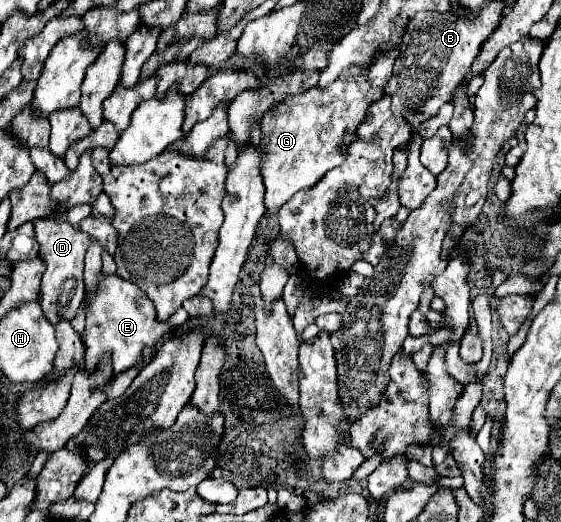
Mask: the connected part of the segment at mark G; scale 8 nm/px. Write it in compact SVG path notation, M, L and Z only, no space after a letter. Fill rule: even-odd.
M399 48L379 52L371 66L365 70L351 66L345 68L339 78L329 86L315 86L303 94L291 94L269 110L261 122L265 154L263 154L263 180L265 180L265 208L277 212L297 190L317 184L317 178L327 170L341 166L347 152L341 152L341 134L345 130L357 130L369 102L381 98L385 84L391 78L393 62Z

